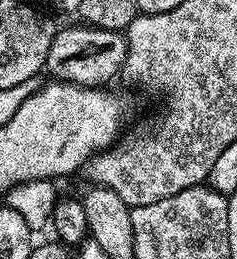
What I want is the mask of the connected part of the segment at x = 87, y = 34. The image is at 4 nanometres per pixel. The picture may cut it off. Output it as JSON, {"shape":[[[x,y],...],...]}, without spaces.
{"shape":[[[76,23],[70,29],[58,28],[51,39],[51,51],[47,51],[47,63],[44,72],[50,73],[53,81],[66,81],[82,87],[105,87],[113,76],[120,74],[127,59],[127,43],[124,32],[116,29],[94,29],[91,25]]]}

